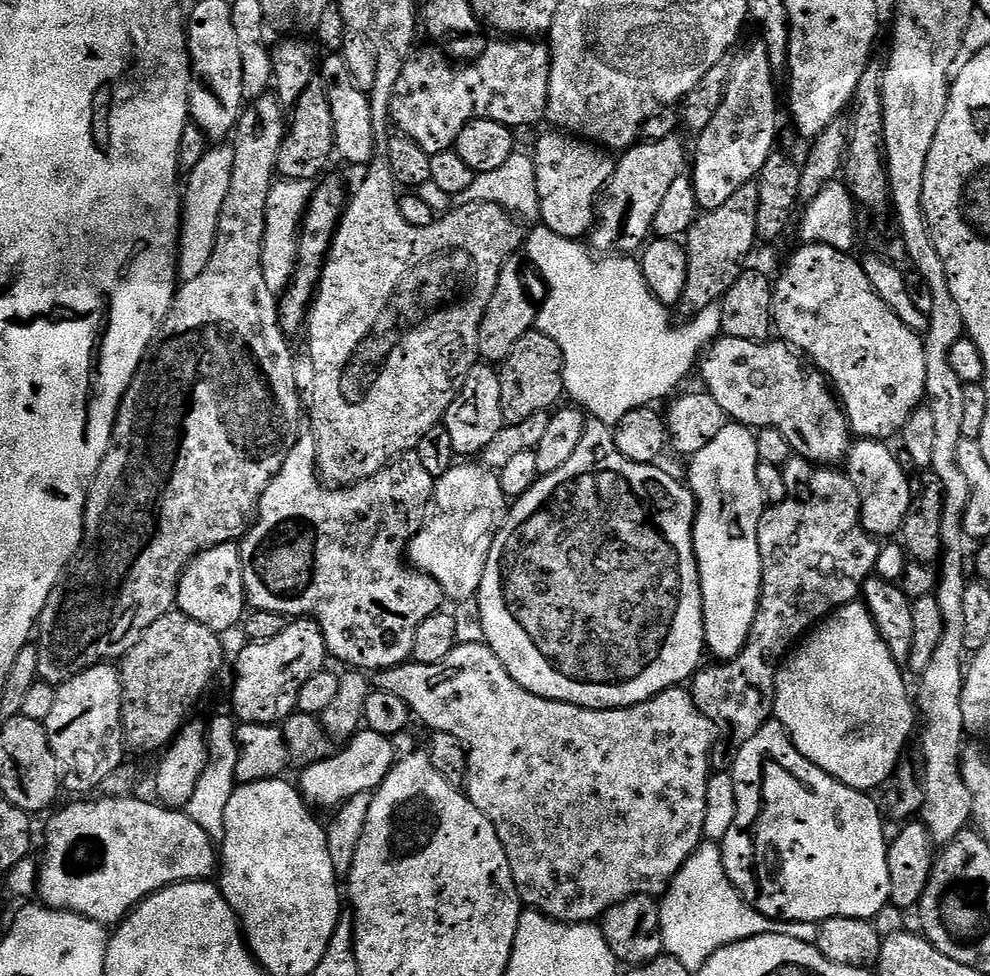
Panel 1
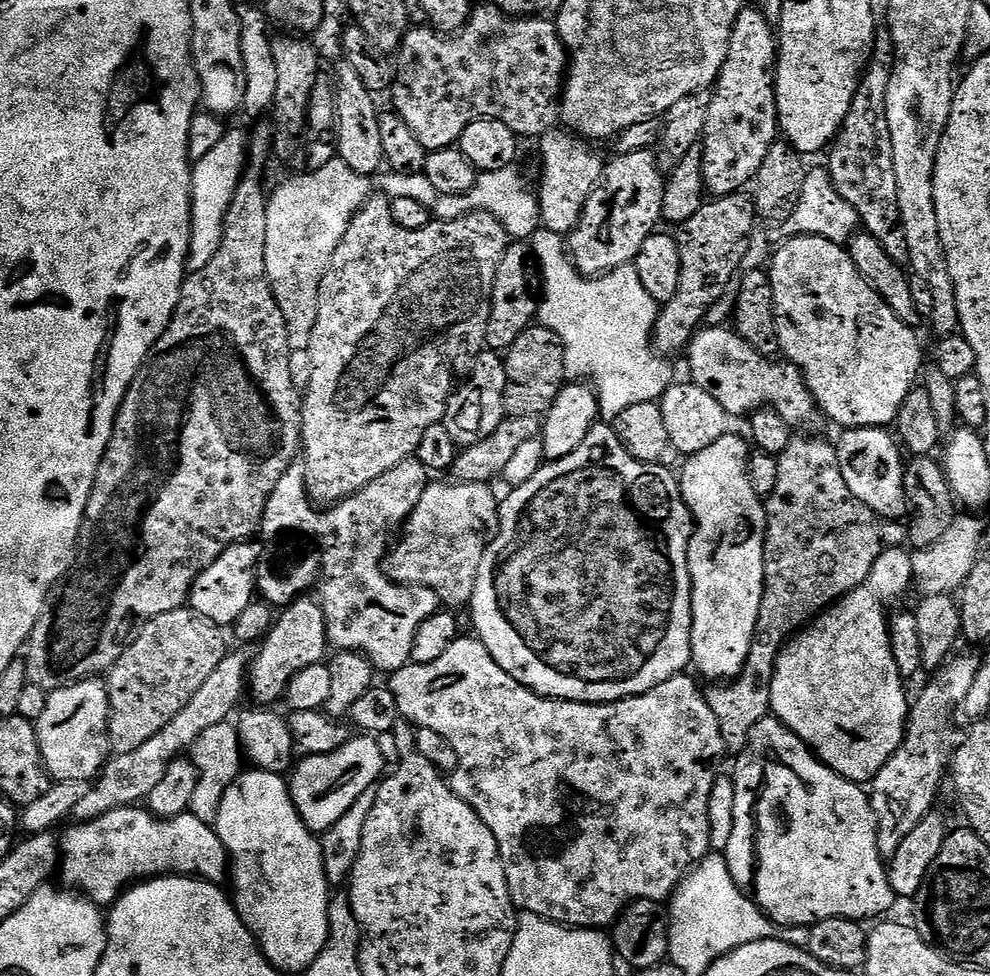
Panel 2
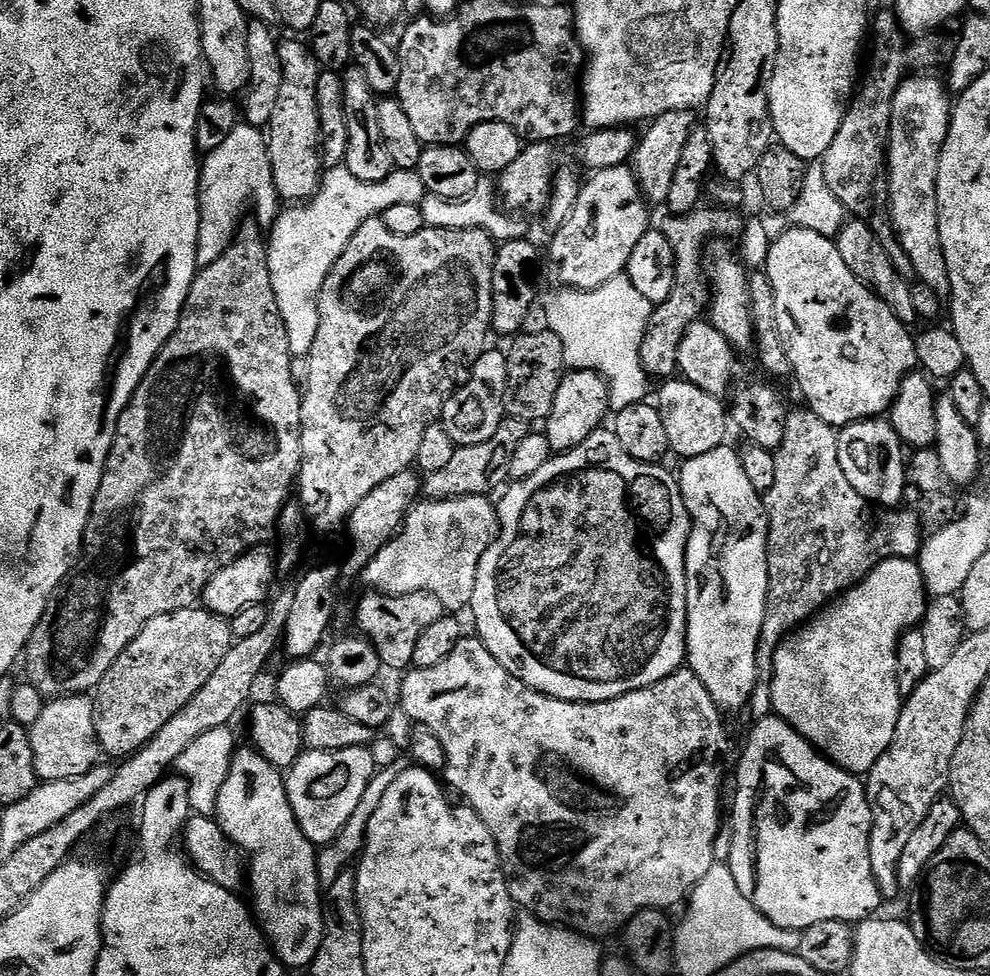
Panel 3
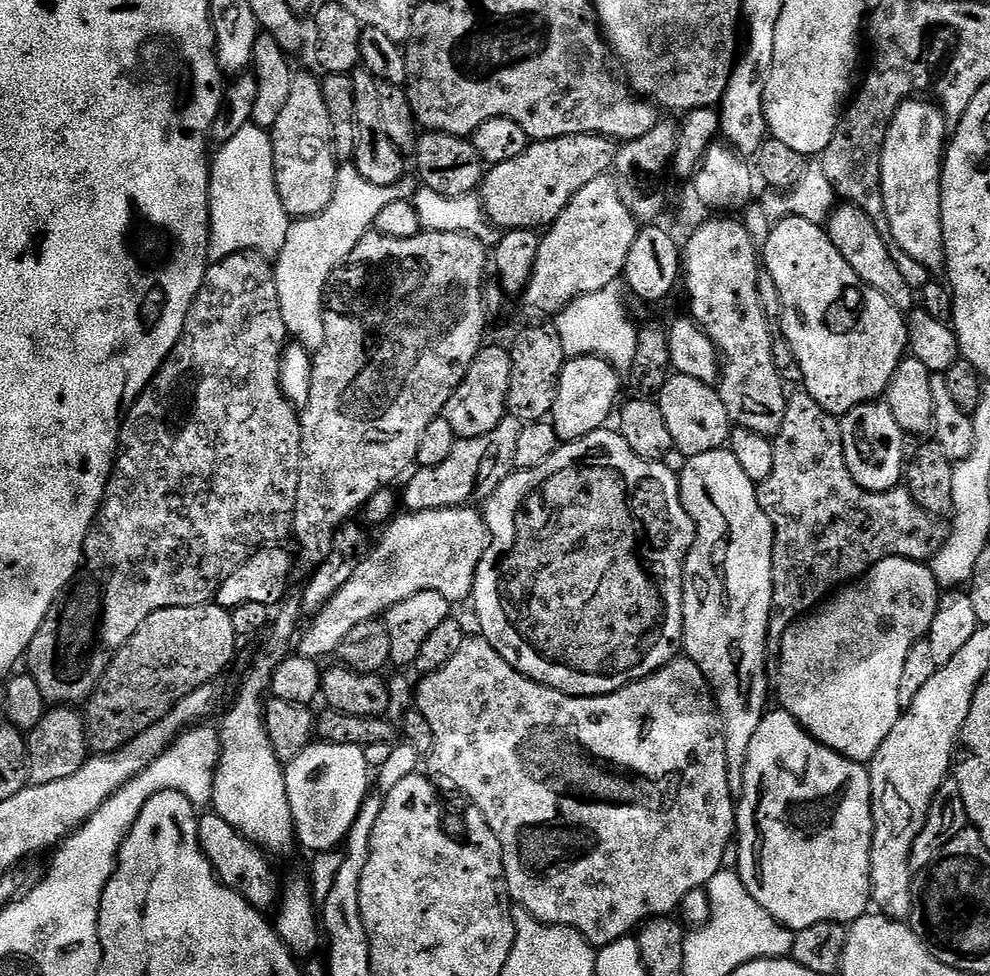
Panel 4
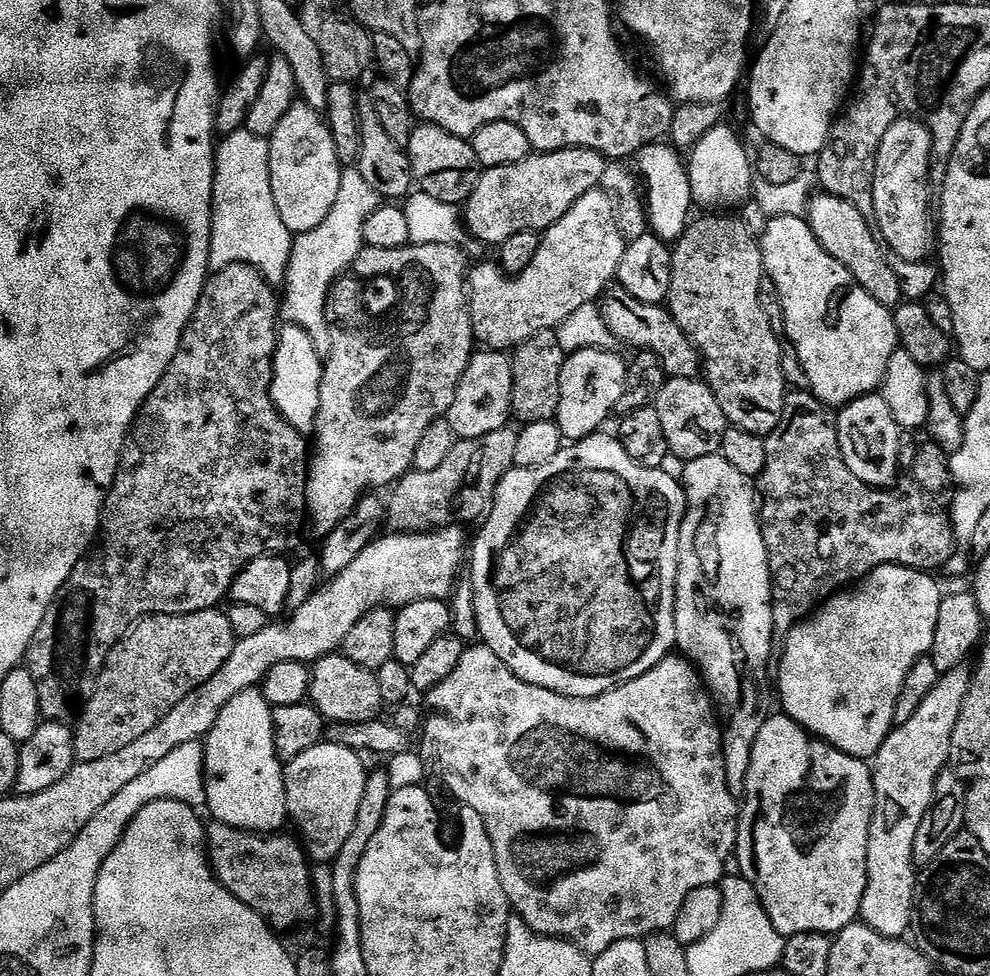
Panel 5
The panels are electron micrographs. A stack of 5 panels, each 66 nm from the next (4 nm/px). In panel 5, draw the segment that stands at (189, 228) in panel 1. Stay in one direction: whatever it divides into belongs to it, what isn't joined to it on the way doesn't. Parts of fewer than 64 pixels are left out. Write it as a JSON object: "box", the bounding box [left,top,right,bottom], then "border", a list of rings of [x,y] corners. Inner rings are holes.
{"box":[208,128,294,286],"border":[[[247,128],[223,137],[217,145],[208,267],[212,272],[220,272],[231,264],[250,264],[268,279],[269,284],[280,286],[285,283],[294,235],[286,223],[282,222],[278,206],[275,205],[274,191],[271,189],[269,148],[269,141],[265,137],[258,136]]]}

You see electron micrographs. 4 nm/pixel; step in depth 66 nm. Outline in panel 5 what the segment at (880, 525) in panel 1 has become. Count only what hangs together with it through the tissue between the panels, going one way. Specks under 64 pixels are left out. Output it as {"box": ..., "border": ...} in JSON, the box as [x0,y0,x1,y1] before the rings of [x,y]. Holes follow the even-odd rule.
{"box":[836,394,902,486],"border":[[[869,394],[844,405],[836,416],[836,429],[844,461],[854,478],[877,486],[891,485],[897,479],[902,430],[898,422],[894,422],[894,414],[890,414],[890,406],[886,406],[883,395]]]}

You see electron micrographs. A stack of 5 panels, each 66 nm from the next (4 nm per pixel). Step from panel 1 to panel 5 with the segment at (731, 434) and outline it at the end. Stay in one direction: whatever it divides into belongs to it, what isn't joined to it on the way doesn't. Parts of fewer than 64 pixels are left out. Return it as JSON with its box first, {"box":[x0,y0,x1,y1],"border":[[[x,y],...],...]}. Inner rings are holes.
{"box":[676,454,772,798],"border":[[[721,454],[689,460],[685,463],[682,477],[686,515],[680,528],[680,561],[678,562],[678,578],[676,579],[676,642],[679,651],[696,665],[719,715],[723,717],[722,731],[724,733],[724,765],[726,766],[726,782],[730,786],[730,794],[740,798],[744,795],[746,778],[750,770],[752,747],[758,738],[758,730],[762,730],[766,719],[764,703],[768,700],[768,659],[772,656],[772,575],[768,561],[768,547],[764,541],[765,527],[762,523],[762,508],[758,503],[757,493],[751,479],[738,472]]]}

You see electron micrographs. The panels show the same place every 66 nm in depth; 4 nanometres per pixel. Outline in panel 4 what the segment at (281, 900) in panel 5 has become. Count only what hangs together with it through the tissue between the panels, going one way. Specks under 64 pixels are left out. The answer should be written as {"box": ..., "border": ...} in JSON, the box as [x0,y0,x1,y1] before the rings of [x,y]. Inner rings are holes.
{"box":[199,815,278,910],"border":[[[201,815],[199,822],[200,849],[203,850],[205,858],[212,863],[212,871],[215,872],[216,877],[230,890],[246,898],[246,902],[250,902],[255,908],[268,910],[270,907],[271,909],[278,896],[278,887],[276,888],[276,876],[268,865],[269,857],[259,846],[253,844],[240,832],[236,832],[234,826],[230,826],[230,822],[226,822],[220,816]]]}

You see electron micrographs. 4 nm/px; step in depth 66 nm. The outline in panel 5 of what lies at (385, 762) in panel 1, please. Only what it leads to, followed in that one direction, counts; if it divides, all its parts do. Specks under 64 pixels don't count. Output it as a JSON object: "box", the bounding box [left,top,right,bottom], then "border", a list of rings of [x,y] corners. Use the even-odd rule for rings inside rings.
{"box":[284,742,367,863],"border":[[[327,742],[316,744],[287,763],[284,785],[289,819],[298,826],[313,863],[332,863],[350,838],[367,773],[356,752]]]}

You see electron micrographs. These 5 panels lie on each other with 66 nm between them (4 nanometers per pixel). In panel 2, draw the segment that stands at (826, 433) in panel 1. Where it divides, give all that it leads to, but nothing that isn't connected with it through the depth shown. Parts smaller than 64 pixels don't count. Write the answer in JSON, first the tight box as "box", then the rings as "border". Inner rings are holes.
{"box":[688,327,818,426],"border":[[[701,327],[688,343],[688,372],[691,383],[697,384],[710,398],[718,398],[729,417],[736,418],[745,412],[751,414],[769,407],[790,426],[808,424],[818,416],[818,407],[812,391],[804,382],[804,375],[794,364],[781,362],[758,354],[731,327]]]}

